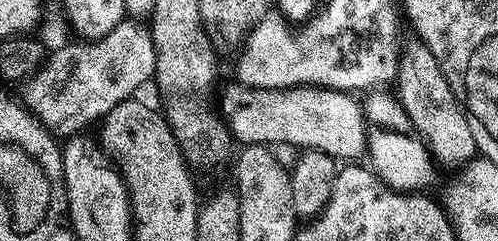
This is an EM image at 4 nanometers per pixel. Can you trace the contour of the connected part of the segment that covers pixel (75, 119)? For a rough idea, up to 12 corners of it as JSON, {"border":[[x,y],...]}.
{"border":[[130,19],[53,50],[20,100],[69,139],[154,76]]}

